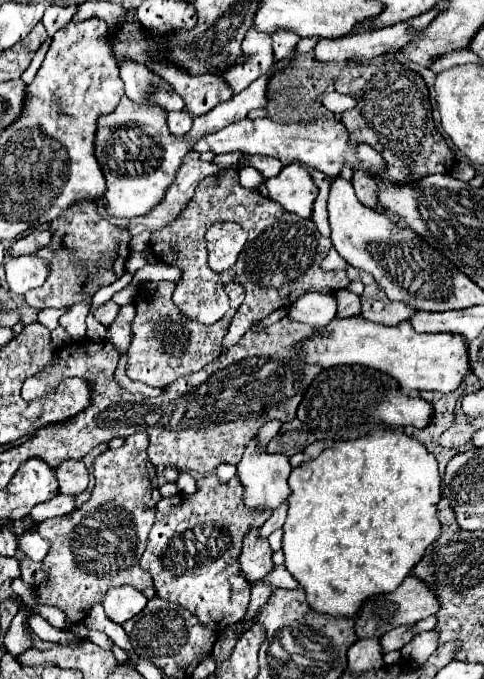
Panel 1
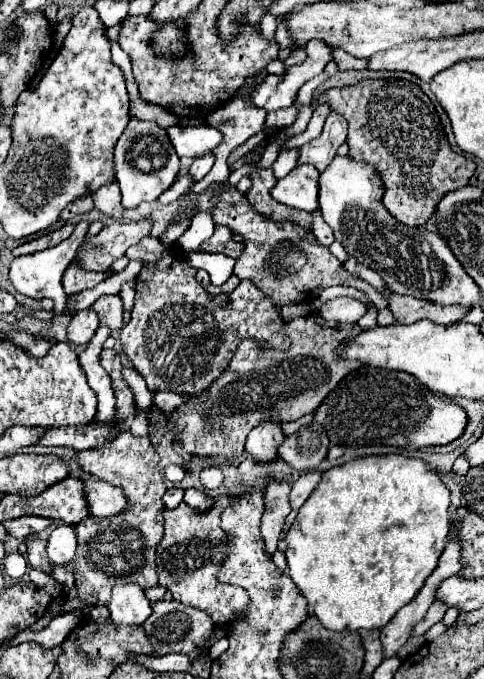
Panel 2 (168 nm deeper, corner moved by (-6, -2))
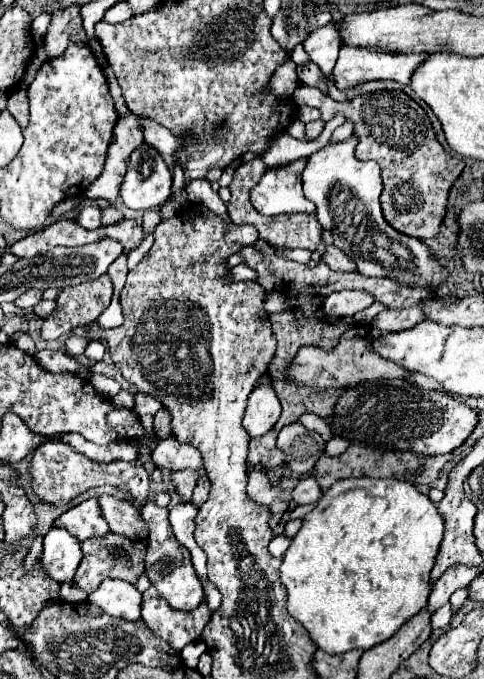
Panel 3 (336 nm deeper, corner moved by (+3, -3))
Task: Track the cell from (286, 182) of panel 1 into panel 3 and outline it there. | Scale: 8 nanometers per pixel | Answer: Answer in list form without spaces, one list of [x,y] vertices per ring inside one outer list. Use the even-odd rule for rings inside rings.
[[[305,159],[267,169],[261,181],[251,189],[253,207],[263,215],[315,213],[315,205],[305,199],[301,189],[303,169]]]

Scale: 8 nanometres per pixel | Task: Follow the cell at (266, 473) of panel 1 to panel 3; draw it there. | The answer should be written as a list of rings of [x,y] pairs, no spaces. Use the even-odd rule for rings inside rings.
[[[263,375],[247,399],[243,425],[251,437],[259,437],[265,435],[277,423],[279,415],[281,415],[281,403],[271,387],[271,379]]]

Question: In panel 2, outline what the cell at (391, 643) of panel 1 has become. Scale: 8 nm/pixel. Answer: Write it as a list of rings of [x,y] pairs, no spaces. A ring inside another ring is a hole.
[[[434,602],[434,604],[428,608],[426,616],[412,628],[412,636],[422,636],[428,628],[432,628],[434,624],[438,624],[438,622],[442,620],[444,612],[446,612],[446,606],[440,606],[438,602]]]

